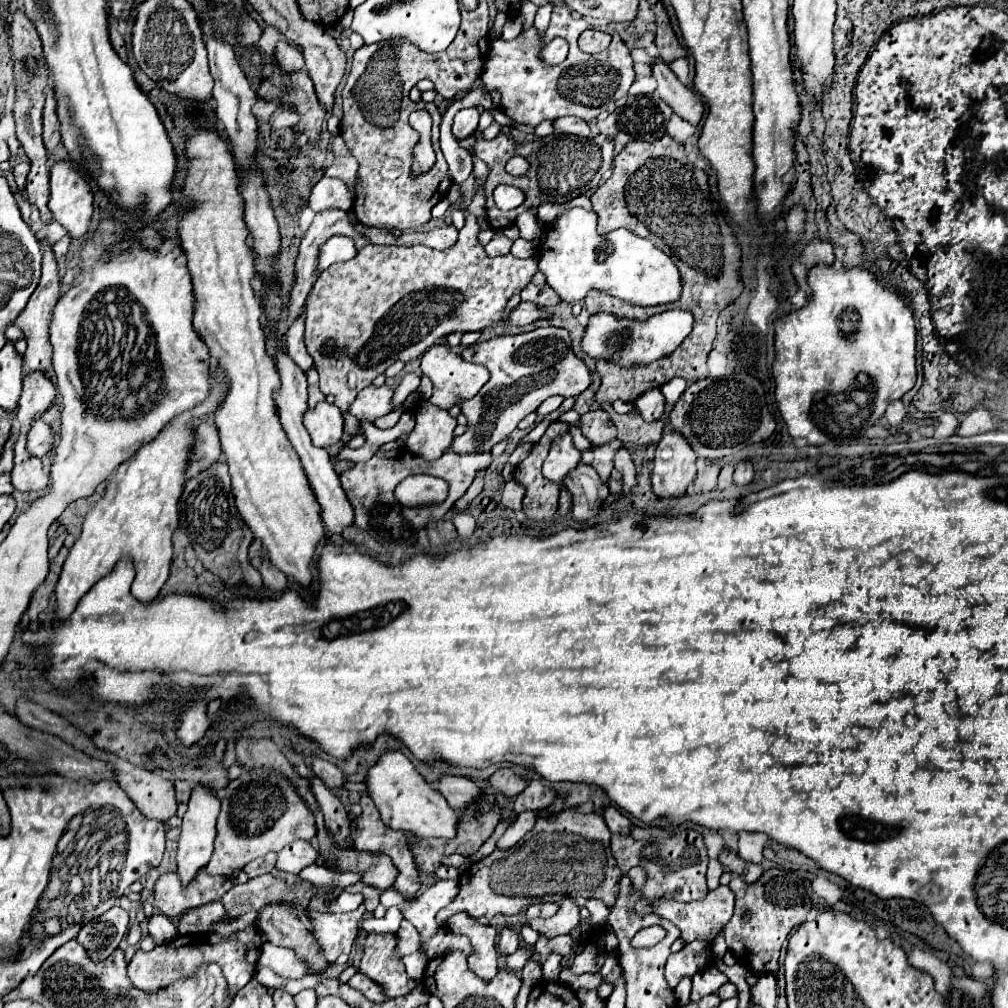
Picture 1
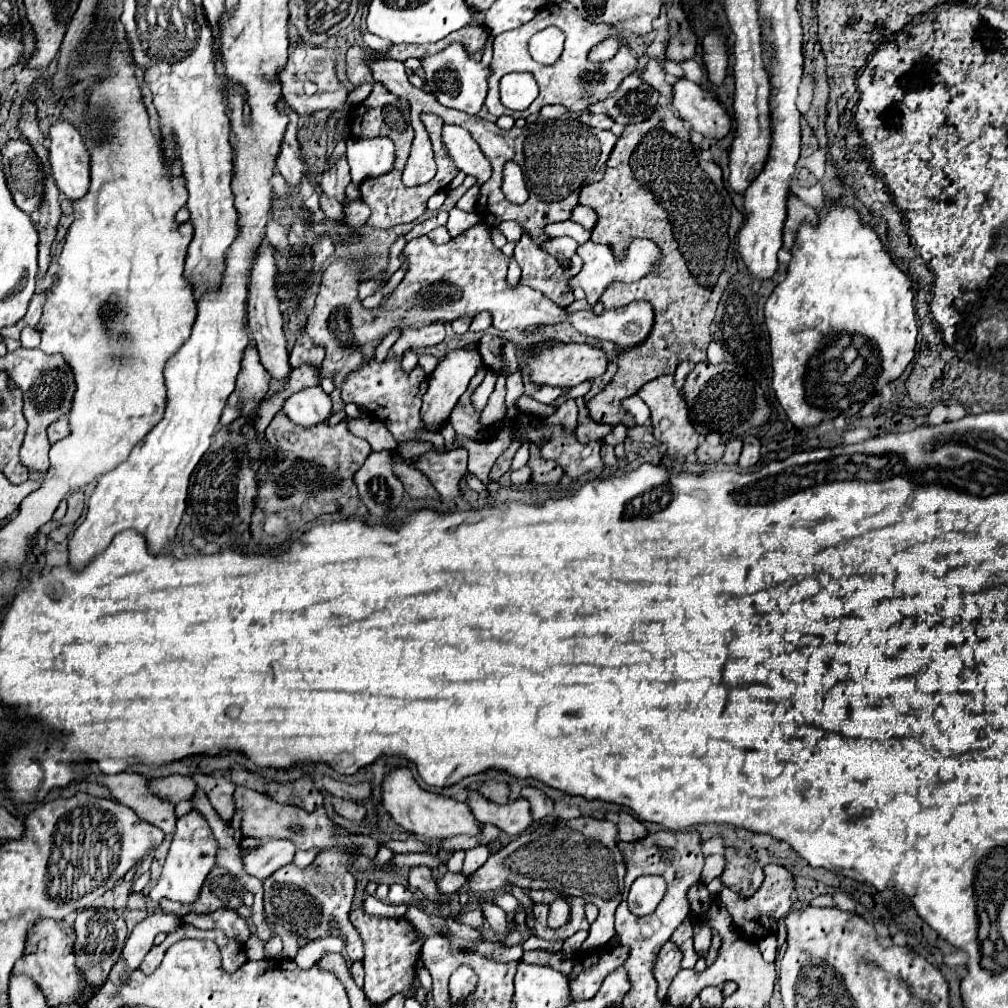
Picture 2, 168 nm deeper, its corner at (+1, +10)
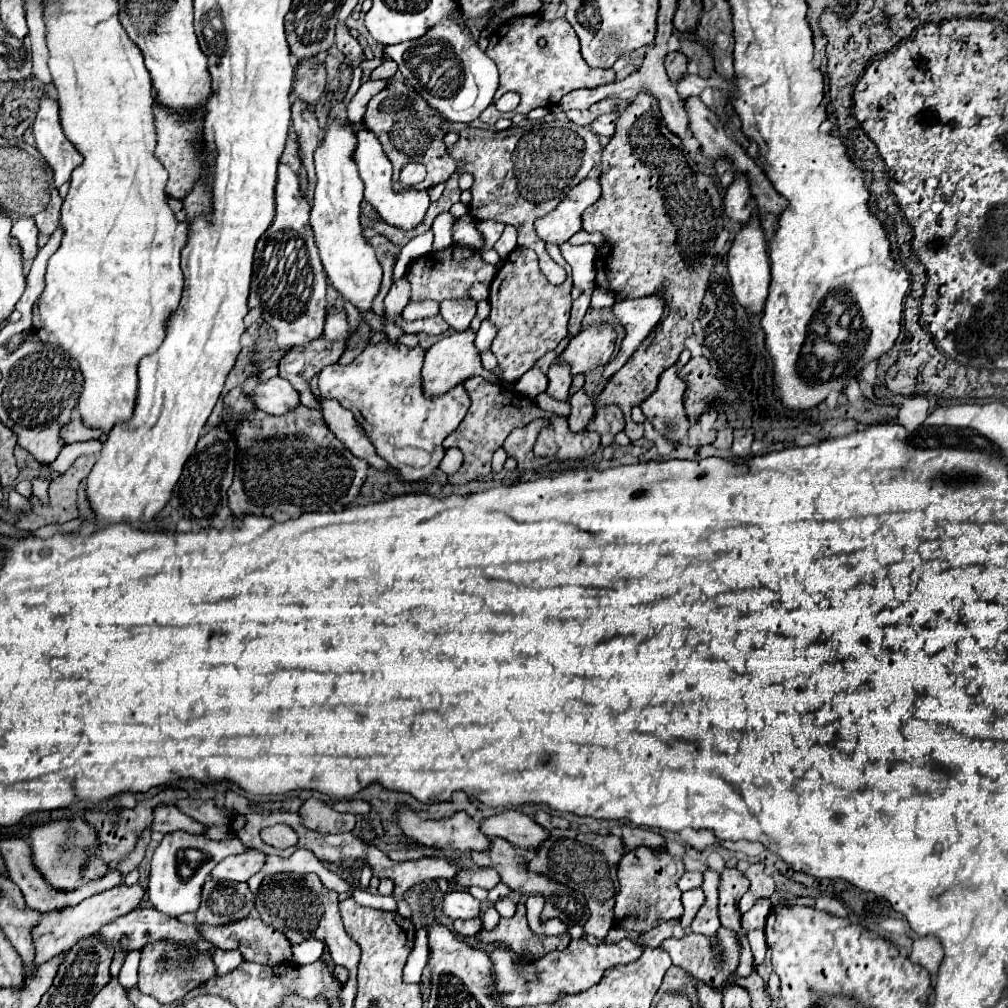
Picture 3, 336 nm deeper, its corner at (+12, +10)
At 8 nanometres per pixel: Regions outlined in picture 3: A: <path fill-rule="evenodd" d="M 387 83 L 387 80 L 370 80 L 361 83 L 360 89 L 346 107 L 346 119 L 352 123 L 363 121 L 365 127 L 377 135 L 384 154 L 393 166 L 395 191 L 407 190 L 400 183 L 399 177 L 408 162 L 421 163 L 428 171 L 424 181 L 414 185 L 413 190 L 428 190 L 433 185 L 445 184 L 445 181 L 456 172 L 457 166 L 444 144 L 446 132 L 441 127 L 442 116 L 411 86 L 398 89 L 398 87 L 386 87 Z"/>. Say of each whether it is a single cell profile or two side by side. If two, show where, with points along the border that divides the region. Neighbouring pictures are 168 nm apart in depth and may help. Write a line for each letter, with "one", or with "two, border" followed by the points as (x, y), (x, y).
A: two, border (385, 87), (369, 99), (362, 117), (363, 120)

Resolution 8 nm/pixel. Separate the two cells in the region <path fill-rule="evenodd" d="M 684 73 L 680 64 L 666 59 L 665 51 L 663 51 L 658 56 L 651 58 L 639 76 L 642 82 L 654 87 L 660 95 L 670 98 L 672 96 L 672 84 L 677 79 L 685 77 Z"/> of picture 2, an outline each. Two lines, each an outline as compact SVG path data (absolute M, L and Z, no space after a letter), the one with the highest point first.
M665 51L658 54L658 56L654 56L639 76L642 82L654 87L660 95L670 98L672 96L672 85L665 80L666 73L662 66L665 59Z
M665 59L662 66L666 73L665 80L671 85L675 83L677 79L685 77L685 72L681 69L680 64L676 63L676 61L674 62L669 59Z

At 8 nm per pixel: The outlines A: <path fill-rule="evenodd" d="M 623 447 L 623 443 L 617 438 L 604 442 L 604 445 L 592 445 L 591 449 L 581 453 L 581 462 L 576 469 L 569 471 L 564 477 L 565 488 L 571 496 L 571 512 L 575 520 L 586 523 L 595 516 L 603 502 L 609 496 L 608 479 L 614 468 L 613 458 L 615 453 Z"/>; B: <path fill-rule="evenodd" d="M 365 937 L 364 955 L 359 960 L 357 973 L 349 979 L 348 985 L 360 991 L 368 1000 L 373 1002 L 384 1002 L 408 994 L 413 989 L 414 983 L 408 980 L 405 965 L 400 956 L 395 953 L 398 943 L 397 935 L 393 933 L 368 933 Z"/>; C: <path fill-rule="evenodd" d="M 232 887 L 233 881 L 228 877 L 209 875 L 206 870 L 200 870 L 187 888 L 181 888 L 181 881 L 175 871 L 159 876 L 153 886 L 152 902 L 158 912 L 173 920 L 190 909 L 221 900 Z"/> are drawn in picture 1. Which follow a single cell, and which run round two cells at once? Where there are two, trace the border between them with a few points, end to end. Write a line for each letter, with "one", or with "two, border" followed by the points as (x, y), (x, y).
A: two, border (581, 462), (589, 464), (606, 484)
B: two, border (358, 970), (366, 974), (382, 989), (385, 999)
C: one

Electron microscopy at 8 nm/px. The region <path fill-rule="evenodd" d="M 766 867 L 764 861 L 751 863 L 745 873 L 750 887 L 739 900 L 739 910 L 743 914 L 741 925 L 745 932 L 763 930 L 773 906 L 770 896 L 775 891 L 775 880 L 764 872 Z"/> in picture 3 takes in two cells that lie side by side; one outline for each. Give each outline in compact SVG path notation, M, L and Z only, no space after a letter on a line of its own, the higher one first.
M751 863L748 867L745 877L747 877L750 882L750 887L748 891L742 895L739 900L739 910L741 914L746 913L756 899L759 898L770 898L775 891L775 880L772 876L767 875L764 871L767 867L766 863Z
M770 898L756 899L754 905L742 916L741 925L744 931L763 930L772 906Z

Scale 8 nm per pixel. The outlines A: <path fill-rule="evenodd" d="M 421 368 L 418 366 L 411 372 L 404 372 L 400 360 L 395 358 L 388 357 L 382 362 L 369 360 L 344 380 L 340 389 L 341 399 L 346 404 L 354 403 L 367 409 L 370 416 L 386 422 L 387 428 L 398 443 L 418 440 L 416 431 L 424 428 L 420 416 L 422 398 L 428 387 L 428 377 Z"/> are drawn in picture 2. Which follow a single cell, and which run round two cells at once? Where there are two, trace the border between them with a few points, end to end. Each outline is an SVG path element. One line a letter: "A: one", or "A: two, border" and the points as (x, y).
A: one

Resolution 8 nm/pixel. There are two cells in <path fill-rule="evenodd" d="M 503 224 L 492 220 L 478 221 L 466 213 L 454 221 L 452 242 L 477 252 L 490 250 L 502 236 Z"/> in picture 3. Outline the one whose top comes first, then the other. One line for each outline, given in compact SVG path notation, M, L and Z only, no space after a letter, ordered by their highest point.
M469 213L458 217L452 228L452 242L458 243L459 246L468 250L483 252L485 242L483 235L478 232L478 222Z
M492 220L479 221L477 223L478 232L483 235L485 250L494 248L498 239L502 236L503 224L492 222Z

